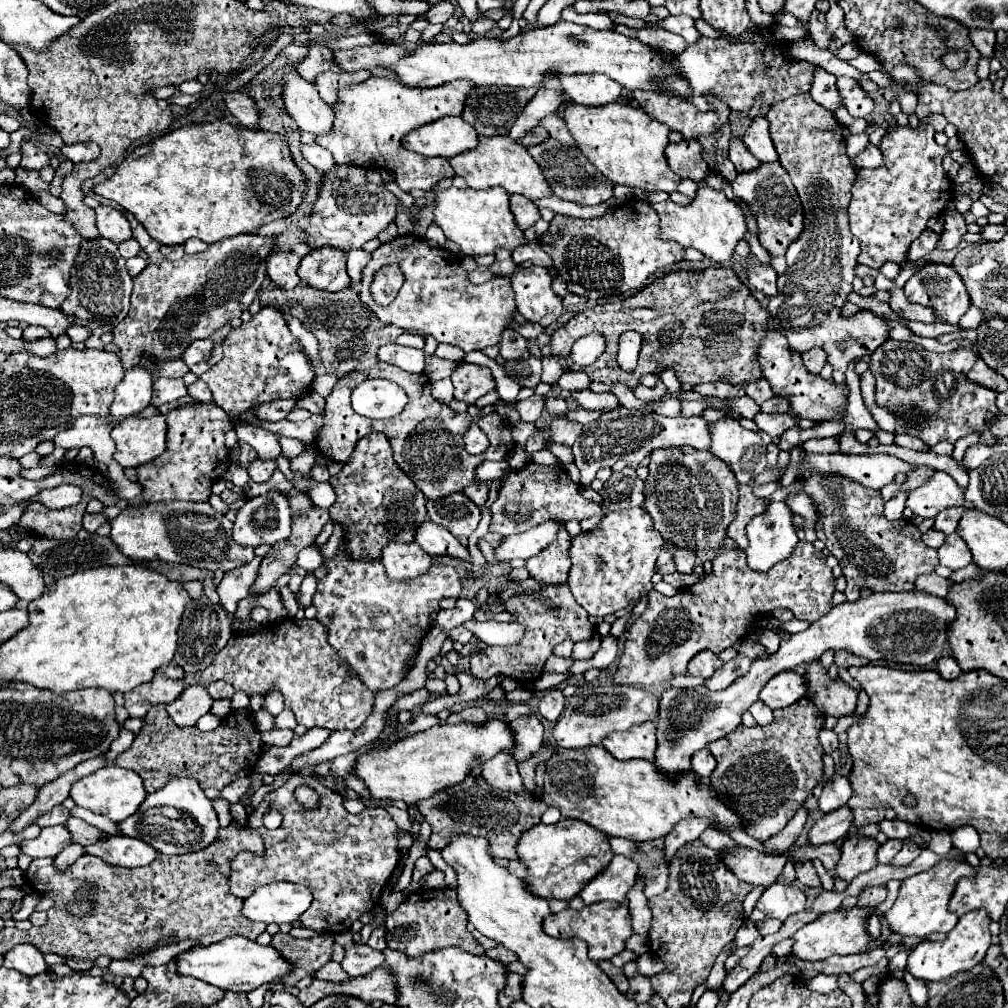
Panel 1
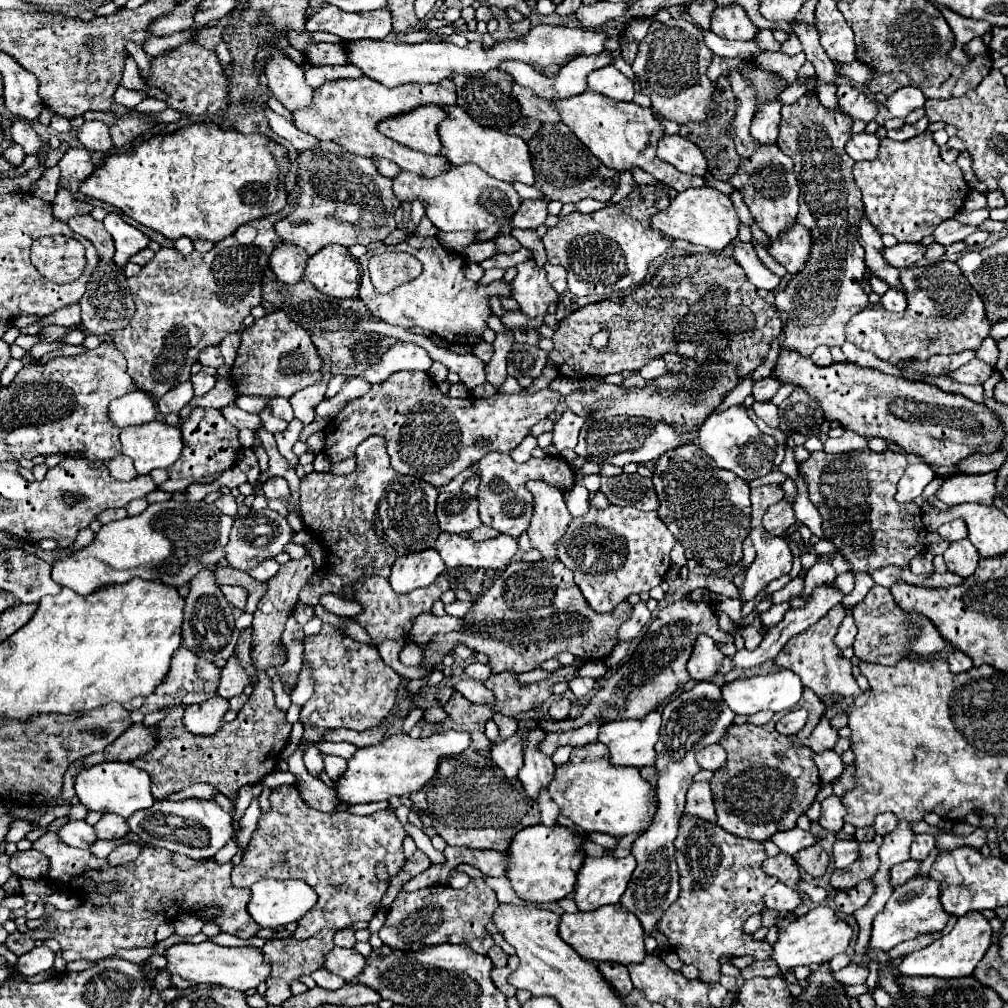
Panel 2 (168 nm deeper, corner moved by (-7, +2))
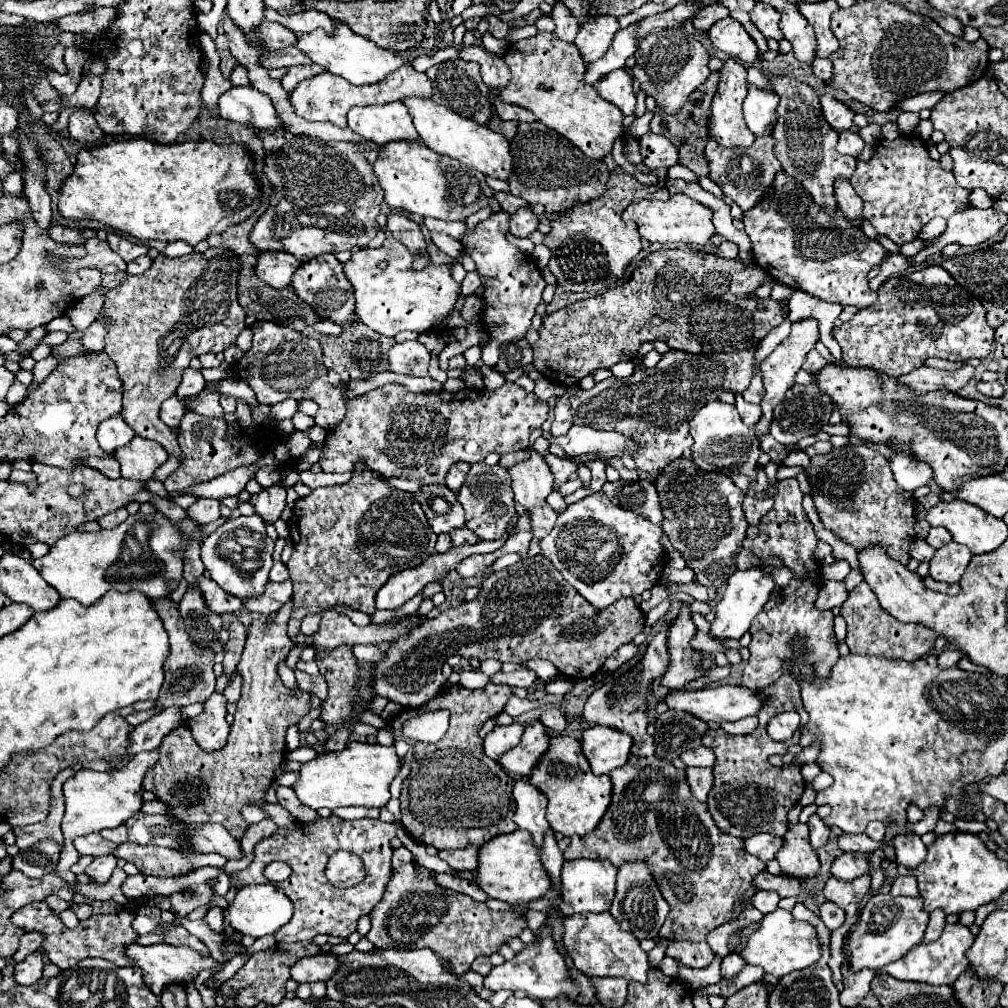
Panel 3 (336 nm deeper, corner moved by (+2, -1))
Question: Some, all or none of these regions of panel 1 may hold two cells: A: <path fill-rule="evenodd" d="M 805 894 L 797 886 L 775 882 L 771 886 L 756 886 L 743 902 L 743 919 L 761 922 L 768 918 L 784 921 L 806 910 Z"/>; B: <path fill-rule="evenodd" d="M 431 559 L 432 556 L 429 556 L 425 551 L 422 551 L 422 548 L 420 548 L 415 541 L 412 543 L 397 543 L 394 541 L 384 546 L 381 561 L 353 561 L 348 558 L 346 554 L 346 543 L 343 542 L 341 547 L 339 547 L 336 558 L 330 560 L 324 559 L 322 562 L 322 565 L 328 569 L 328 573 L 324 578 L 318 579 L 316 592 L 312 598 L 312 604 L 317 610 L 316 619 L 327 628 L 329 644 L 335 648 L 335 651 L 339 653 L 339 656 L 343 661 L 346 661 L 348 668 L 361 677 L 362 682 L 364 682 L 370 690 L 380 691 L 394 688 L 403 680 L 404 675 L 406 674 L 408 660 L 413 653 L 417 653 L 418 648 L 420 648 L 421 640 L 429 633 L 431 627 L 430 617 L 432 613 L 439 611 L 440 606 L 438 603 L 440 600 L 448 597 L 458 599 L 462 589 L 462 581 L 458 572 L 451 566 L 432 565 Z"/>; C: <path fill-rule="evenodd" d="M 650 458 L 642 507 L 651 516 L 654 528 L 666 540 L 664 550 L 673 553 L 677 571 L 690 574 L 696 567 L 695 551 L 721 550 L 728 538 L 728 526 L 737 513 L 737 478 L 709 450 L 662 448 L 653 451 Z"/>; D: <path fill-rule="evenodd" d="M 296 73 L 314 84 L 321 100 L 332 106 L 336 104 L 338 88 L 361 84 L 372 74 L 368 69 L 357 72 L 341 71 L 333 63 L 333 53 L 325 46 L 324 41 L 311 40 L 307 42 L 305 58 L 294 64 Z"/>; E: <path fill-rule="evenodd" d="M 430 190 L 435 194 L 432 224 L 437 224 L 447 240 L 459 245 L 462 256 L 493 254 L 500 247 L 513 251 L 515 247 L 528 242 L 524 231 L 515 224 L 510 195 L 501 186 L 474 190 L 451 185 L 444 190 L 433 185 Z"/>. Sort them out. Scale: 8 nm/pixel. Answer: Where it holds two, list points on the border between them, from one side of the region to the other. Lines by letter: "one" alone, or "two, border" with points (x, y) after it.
A: two, border (764, 887), (751, 910), (750, 917)
B: two, border (380, 561), (385, 574), (394, 582), (416, 578), (426, 571), (431, 564)
C: two, border (666, 543), (670, 542), (679, 548), (687, 548), (694, 551)
D: two, border (340, 71), (321, 71), (314, 78), (314, 83)
E: one

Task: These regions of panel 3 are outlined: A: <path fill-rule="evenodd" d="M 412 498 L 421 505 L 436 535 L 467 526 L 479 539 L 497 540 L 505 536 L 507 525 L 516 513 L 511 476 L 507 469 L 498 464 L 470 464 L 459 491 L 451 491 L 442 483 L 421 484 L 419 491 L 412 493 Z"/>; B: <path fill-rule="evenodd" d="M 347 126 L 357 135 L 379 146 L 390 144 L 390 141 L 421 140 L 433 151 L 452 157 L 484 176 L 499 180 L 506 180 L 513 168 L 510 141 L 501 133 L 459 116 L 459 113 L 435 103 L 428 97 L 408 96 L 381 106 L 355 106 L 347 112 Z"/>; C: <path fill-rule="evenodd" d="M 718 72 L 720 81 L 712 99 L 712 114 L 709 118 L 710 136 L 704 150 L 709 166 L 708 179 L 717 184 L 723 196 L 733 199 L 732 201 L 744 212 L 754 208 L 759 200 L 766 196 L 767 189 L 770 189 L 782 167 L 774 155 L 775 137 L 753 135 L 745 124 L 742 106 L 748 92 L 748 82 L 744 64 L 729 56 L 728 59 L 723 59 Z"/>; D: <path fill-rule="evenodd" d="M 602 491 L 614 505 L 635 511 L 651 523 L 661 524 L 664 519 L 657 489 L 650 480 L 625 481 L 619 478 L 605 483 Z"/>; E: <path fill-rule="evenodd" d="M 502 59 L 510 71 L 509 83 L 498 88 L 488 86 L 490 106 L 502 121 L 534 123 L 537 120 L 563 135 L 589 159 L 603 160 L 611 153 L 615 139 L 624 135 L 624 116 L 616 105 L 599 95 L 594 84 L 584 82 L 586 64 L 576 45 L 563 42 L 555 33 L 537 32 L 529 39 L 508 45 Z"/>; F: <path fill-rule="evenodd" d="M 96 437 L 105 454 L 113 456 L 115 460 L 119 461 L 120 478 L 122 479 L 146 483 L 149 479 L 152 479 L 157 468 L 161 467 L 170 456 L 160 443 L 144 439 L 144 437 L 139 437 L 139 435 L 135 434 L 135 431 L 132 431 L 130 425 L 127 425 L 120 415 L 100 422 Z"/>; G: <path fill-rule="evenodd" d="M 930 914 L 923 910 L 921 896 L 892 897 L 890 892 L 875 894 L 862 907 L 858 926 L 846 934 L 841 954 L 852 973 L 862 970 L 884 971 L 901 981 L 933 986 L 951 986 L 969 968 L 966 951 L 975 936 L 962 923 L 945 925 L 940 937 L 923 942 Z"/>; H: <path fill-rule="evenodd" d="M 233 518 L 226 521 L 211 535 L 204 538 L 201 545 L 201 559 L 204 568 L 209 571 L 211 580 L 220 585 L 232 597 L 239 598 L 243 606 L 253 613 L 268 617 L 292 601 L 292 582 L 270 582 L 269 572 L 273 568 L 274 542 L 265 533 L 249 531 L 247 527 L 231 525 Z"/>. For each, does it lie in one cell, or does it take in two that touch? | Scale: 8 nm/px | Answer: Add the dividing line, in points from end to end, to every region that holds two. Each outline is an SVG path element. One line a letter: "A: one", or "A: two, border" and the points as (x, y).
A: two, border (456, 492), (456, 500), (464, 511), (465, 525)
B: two, border (400, 100), (407, 108), (412, 125), (420, 139)
C: two, border (709, 136), (712, 136), (727, 147), (732, 145), (740, 147), (749, 146), (756, 136)
D: one
E: two, border (493, 109), (500, 101), (516, 104), (524, 109), (526, 108), (536, 119)
F: two, border (136, 434), (120, 446), (112, 455)
G: two, border (922, 942), (897, 960), (888, 962), (882, 969)
H: two, border (269, 581), (260, 595), (249, 596), (243, 602)

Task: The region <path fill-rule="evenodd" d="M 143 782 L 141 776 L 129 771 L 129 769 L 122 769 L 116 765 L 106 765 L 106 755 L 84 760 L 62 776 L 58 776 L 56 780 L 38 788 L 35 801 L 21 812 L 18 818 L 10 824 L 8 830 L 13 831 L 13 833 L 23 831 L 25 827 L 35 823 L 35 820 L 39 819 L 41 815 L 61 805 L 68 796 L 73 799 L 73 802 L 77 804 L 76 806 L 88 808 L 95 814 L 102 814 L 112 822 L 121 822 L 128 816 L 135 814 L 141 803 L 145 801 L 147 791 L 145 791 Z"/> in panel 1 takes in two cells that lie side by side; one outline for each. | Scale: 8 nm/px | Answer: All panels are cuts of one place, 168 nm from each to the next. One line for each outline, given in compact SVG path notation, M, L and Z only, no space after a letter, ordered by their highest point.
M106 755L84 760L62 776L58 776L56 780L38 788L35 801L21 812L18 818L10 824L8 830L13 831L13 833L23 831L25 827L35 823L35 820L39 819L41 815L61 805L63 800L70 796L71 787L77 780L93 774L93 772L104 768L104 766L106 766Z
M106 765L93 774L77 780L71 787L70 798L77 804L76 806L88 808L91 812L102 814L102 816L117 823L135 814L141 803L145 801L147 791L145 791L143 782L141 776L129 771L129 769L122 769L116 765Z

